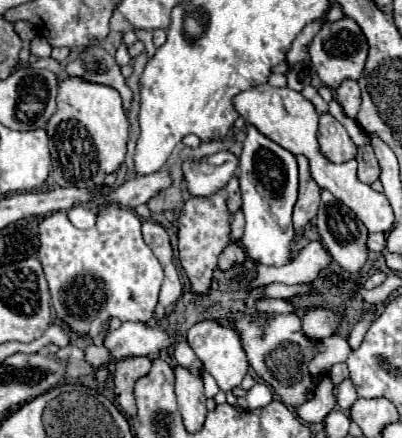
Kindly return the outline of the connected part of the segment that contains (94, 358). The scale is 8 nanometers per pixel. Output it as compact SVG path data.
M87 345L85 347L85 361L91 365L91 367L99 367L99 365L103 365L103 363L109 363L109 353L107 353L107 349L103 349L103 347L97 347L97 345Z

